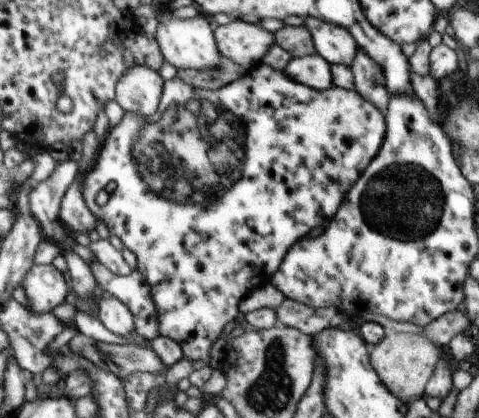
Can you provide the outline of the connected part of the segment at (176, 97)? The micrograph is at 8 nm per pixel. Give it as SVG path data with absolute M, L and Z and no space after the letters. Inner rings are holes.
M260 63L251 70L248 70L246 75L242 75L240 79L236 79L236 81L228 83L228 85L224 85L224 87L216 90L195 90L177 76L171 80L166 80L164 81L164 93L162 93L162 101L160 101L159 109L160 111L158 111L158 115L154 115L154 119L146 119L146 117L136 115L136 113L125 112L122 115L122 119L120 119L120 123L116 127L109 129L108 137L105 136L102 139L98 157L94 159L94 165L84 173L84 179L82 179L82 197L84 197L88 209L106 225L109 233L119 237L125 247L129 248L136 255L136 261L138 261L138 265L136 265L138 267L137 271L142 273L142 277L146 277L146 283L150 285L152 299L154 299L154 305L156 305L156 311L158 311L160 336L170 337L170 339L174 339L176 343L179 343L183 351L183 357L186 357L186 359L190 359L190 361L204 361L206 366L208 366L212 343L220 337L222 329L228 323L237 322L238 303L246 299L254 291L266 287L268 283L273 283L274 272L277 272L278 268L282 265L282 260L285 258L286 253L288 253L288 250L294 243L300 242L302 238L308 236L306 231L310 231L316 225L322 225L322 227L328 225L328 221L334 217L334 213L342 205L342 199L346 197L346 193L350 191L350 187L356 183L356 179L360 179L364 167L378 155L378 151L380 151L380 147L384 143L384 135L386 135L385 112L377 105L370 103L369 100L361 96L356 90L345 90L333 85L326 91L316 91L306 85L302 85L302 83L298 83L298 81L294 81L283 70L268 67L264 63ZM210 135L213 135L216 139L221 139L226 144L214 138L213 141L211 140L210 145L210 139L208 139ZM243 156L244 161L242 161L242 166L239 164L239 168L234 168L231 171L229 167L230 163L234 163L233 166L235 166L237 158L242 158ZM108 183L116 183L116 189L110 193L106 205L100 207L96 203L96 195ZM168 191L170 191L170 195L182 195L182 199L190 199L190 203L210 203L210 199L214 199L214 201L208 207L206 205L178 203L178 201L170 201Z

